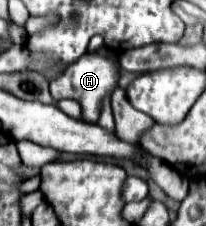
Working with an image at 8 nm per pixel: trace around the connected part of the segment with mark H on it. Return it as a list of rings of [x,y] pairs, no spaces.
[[[83,54],[77,62],[73,62],[71,66],[67,66],[67,70],[55,78],[49,86],[51,86],[51,96],[53,98],[75,98],[81,104],[83,110],[83,120],[95,124],[99,120],[101,114],[101,106],[103,106],[103,98],[111,96],[117,88],[119,82],[119,60],[117,56],[103,56],[103,54]]]

